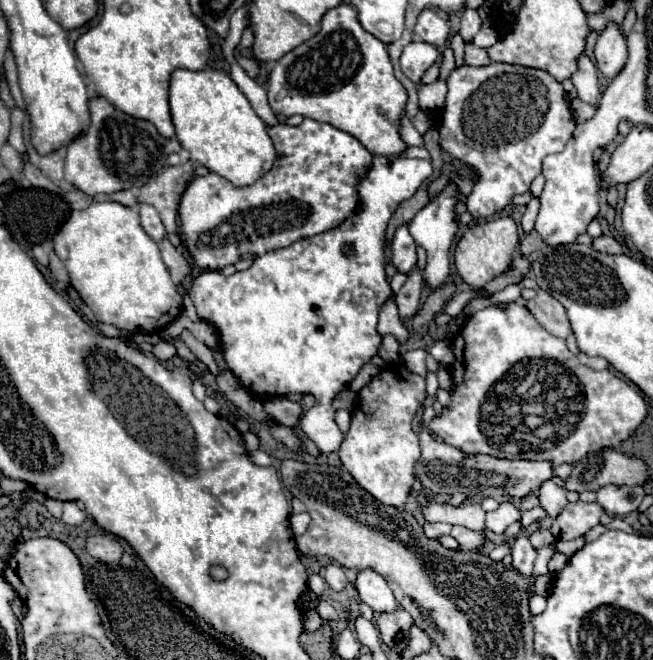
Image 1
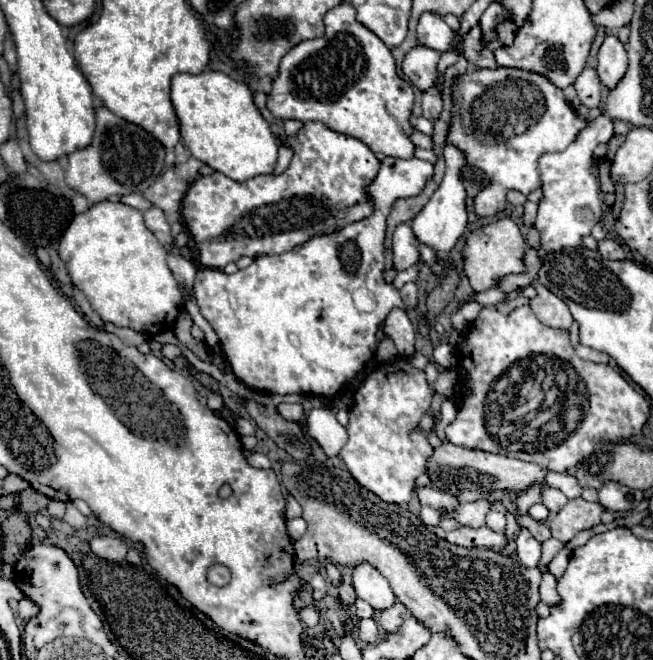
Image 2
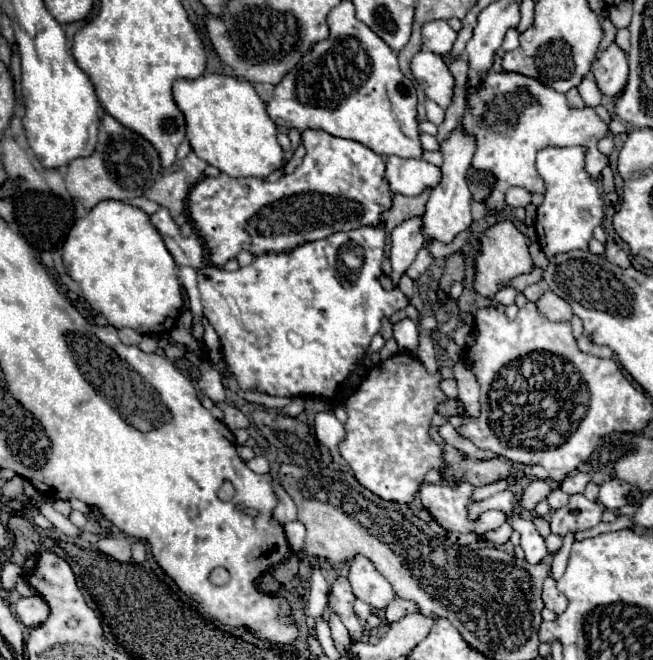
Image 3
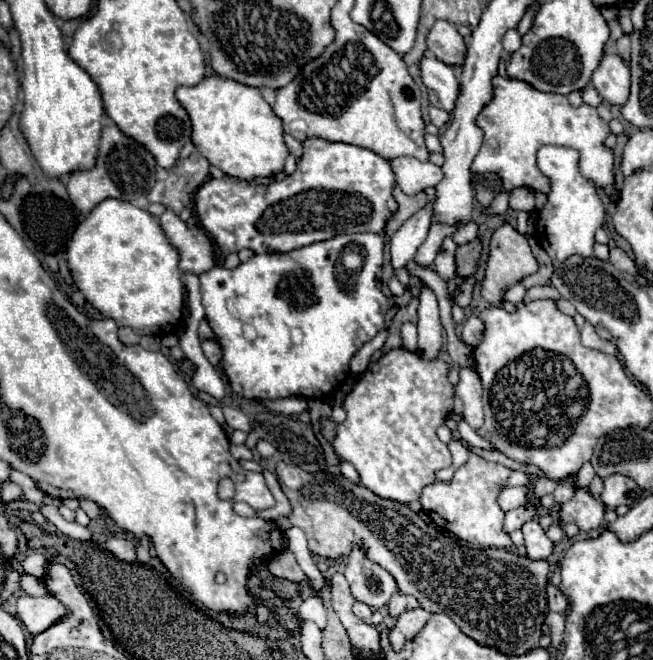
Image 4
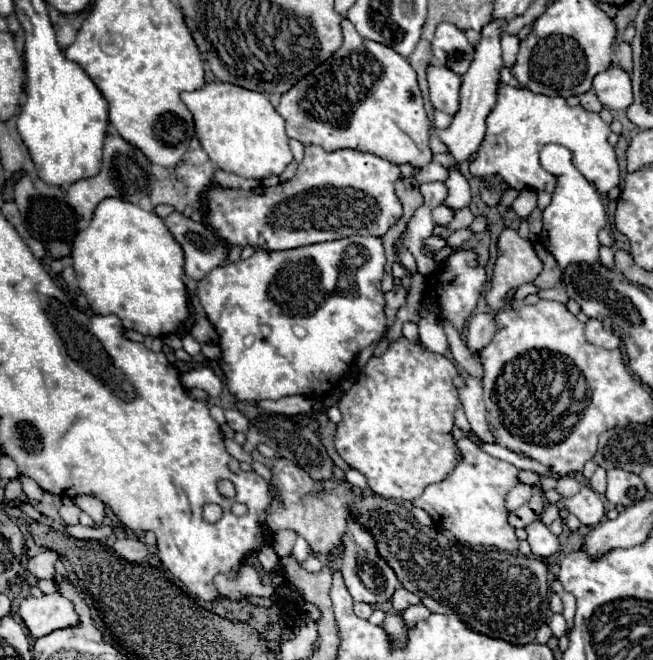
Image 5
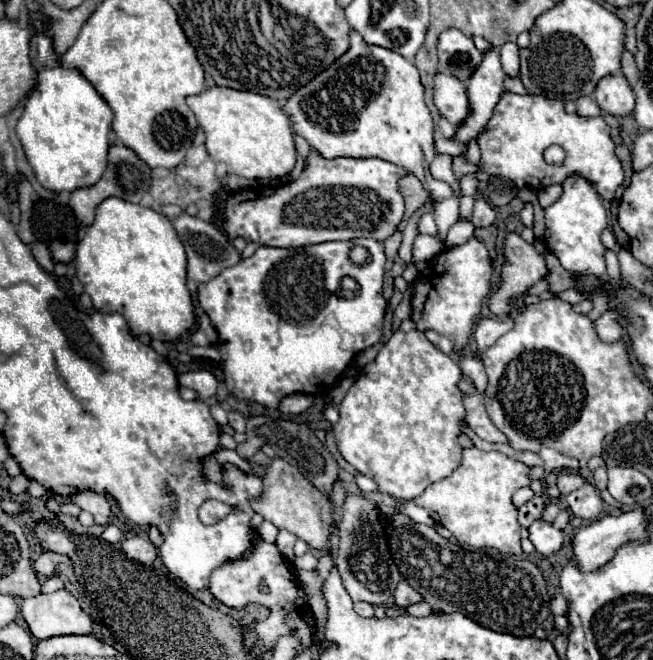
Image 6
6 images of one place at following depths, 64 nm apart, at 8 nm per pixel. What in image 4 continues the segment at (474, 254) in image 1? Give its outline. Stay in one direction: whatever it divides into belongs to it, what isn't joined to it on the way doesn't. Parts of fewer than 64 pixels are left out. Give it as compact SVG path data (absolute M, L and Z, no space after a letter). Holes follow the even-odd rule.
M502 224L490 238L490 256L486 260L486 274L482 280L482 296L488 302L502 302L502 294L506 288L518 284L524 276L530 276L538 270L538 262L534 260L528 240L524 234L514 230L510 224Z

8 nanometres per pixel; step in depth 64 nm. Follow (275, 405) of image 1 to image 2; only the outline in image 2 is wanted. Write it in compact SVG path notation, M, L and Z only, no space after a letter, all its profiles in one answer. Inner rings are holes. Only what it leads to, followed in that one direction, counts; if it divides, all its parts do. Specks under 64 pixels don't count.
M278 404L276 410L278 410L278 414L280 414L284 420L288 420L288 422L298 422L298 420L302 418L302 414L304 414L300 404Z

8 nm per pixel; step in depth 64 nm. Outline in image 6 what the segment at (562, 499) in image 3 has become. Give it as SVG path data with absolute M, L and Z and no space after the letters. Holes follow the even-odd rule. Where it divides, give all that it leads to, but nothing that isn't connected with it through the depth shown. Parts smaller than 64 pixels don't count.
M560 472L558 474L558 488L562 496L570 494L576 490L576 472Z

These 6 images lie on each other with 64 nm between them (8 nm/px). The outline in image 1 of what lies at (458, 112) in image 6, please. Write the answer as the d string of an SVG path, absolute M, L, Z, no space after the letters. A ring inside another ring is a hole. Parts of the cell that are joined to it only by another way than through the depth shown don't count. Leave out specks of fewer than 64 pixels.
M410 42L402 56L400 56L400 66L404 70L404 74L414 82L418 84L422 74L436 62L436 58L440 56L438 48L434 48L432 44L428 42Z

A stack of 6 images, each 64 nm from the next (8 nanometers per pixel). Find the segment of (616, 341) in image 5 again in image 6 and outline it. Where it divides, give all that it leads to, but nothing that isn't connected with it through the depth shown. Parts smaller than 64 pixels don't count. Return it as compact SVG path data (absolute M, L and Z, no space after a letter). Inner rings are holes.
M606 312L602 314L598 320L594 320L594 328L596 328L596 334L602 342L606 344L612 344L616 340L622 338L622 328L620 324L616 322L616 312Z

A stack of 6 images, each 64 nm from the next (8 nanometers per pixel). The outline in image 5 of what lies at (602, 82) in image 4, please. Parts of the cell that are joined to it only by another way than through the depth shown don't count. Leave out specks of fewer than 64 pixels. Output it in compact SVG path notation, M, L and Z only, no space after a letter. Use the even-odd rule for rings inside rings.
M610 64L604 72L594 76L594 92L610 110L626 110L632 104L630 74L618 64Z

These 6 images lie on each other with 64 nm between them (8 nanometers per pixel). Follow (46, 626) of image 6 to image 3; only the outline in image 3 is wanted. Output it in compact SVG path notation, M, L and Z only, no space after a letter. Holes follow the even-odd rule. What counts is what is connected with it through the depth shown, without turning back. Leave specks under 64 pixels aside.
M40 596L20 598L14 608L16 608L16 614L24 622L26 628L38 626L40 620L44 620L44 616L48 616L48 604L44 604L44 600Z

